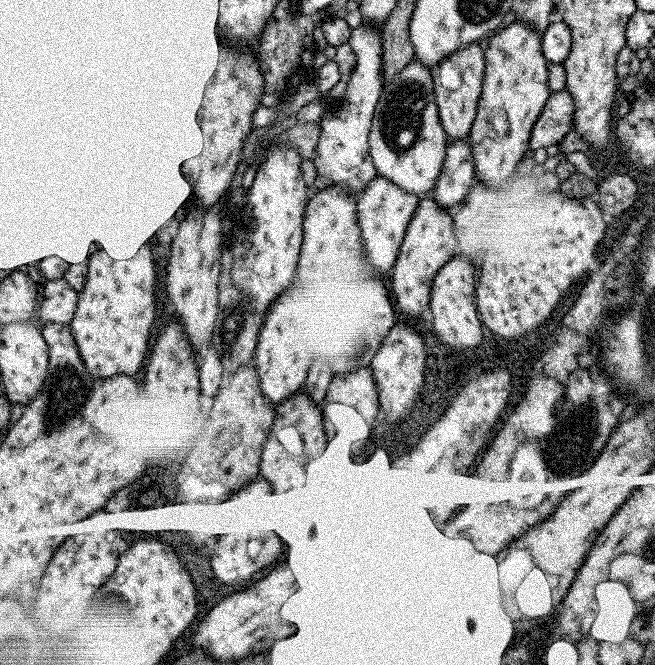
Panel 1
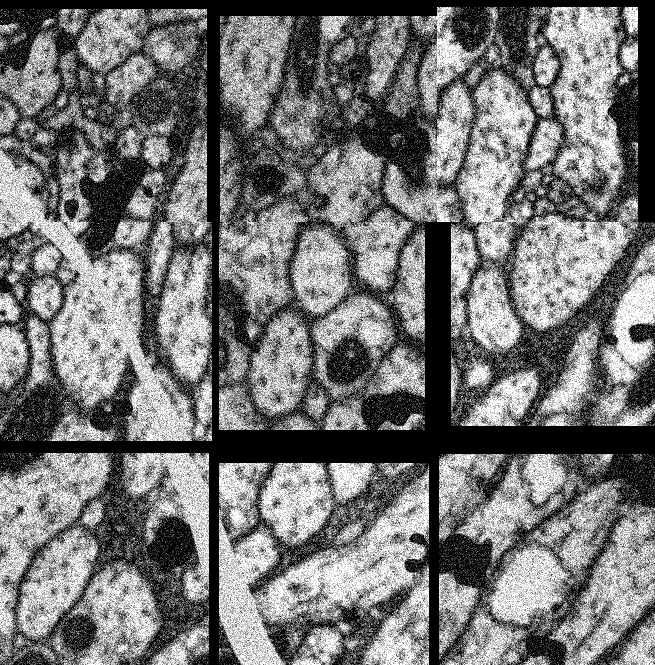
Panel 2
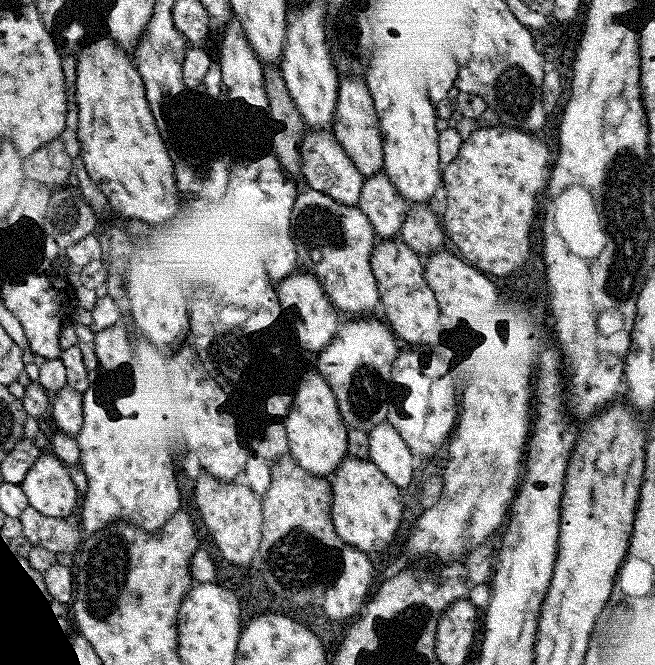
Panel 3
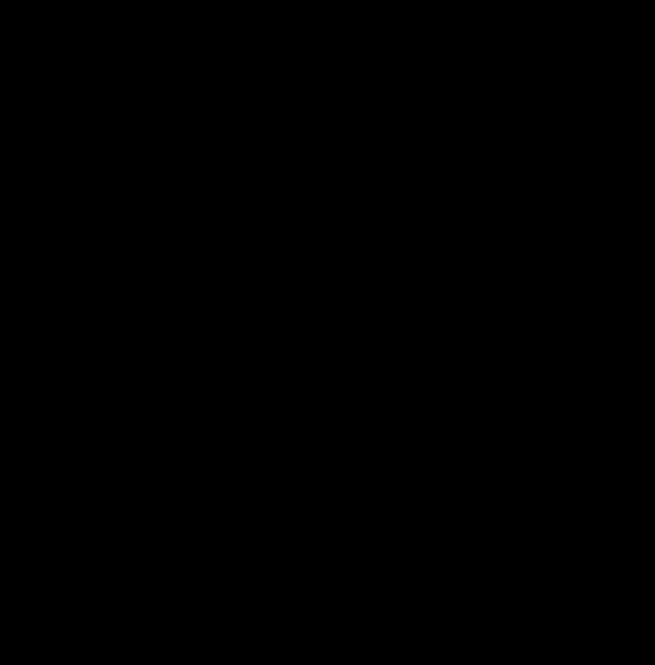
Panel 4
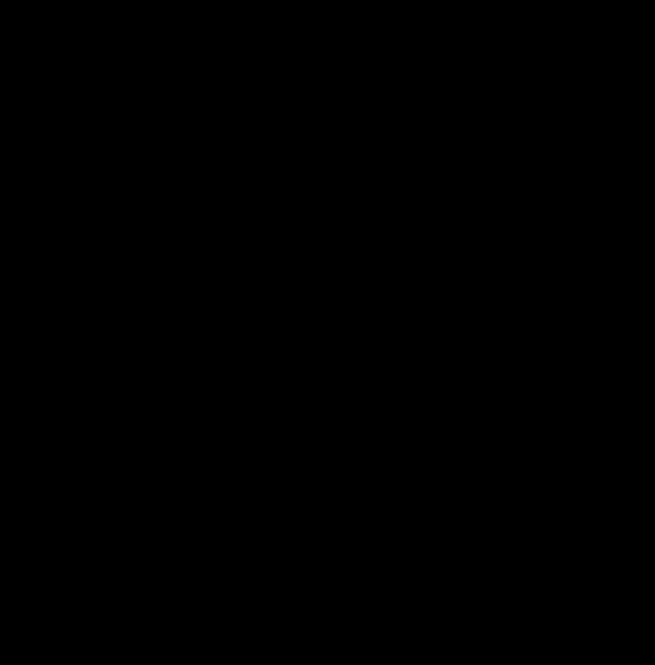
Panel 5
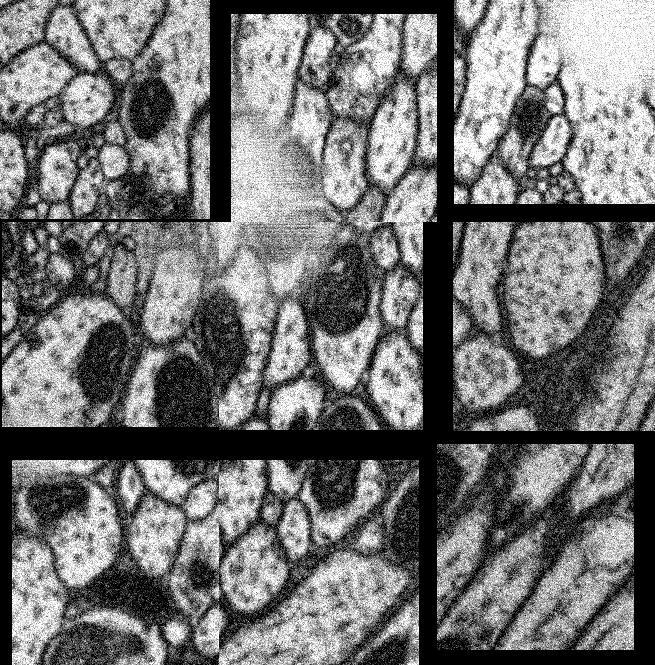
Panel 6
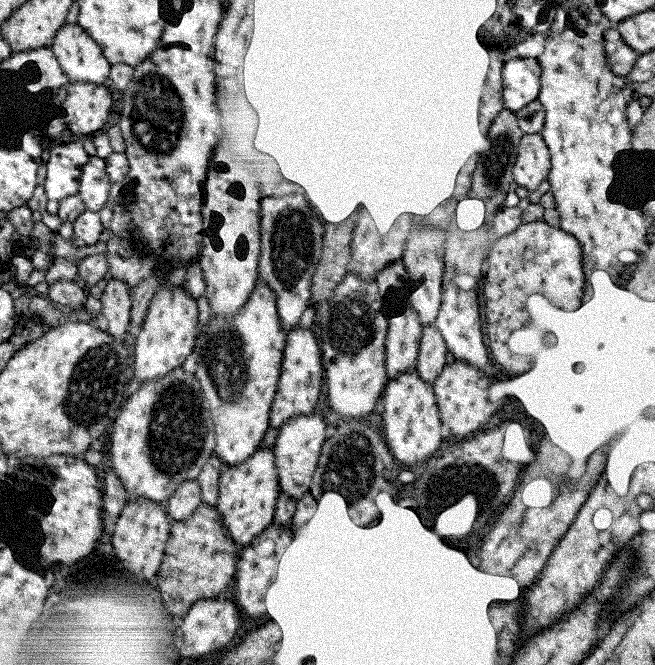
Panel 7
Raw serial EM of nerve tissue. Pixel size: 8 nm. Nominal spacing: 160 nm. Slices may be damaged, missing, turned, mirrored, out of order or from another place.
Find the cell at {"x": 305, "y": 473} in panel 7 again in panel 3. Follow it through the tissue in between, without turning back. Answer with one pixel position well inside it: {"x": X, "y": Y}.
{"x": 356, "y": 364}

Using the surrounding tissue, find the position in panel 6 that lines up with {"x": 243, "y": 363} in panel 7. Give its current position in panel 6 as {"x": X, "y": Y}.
{"x": 229, "y": 349}

